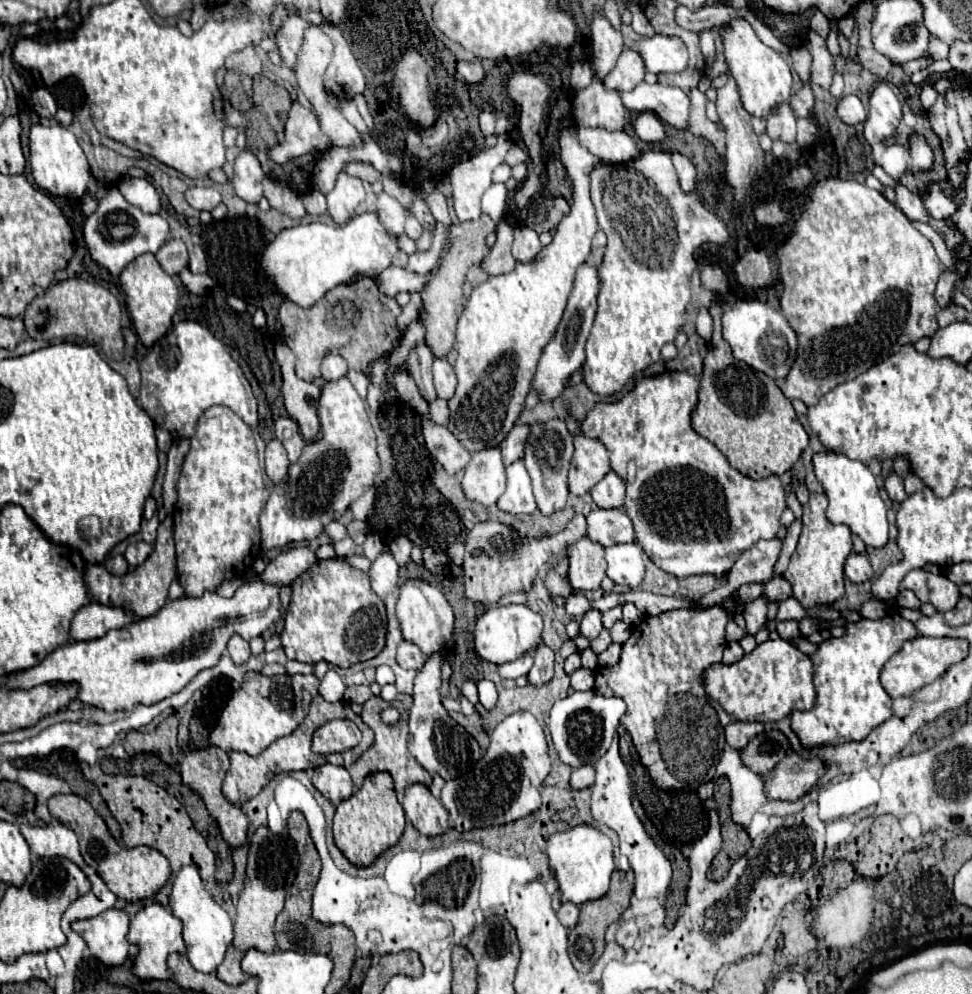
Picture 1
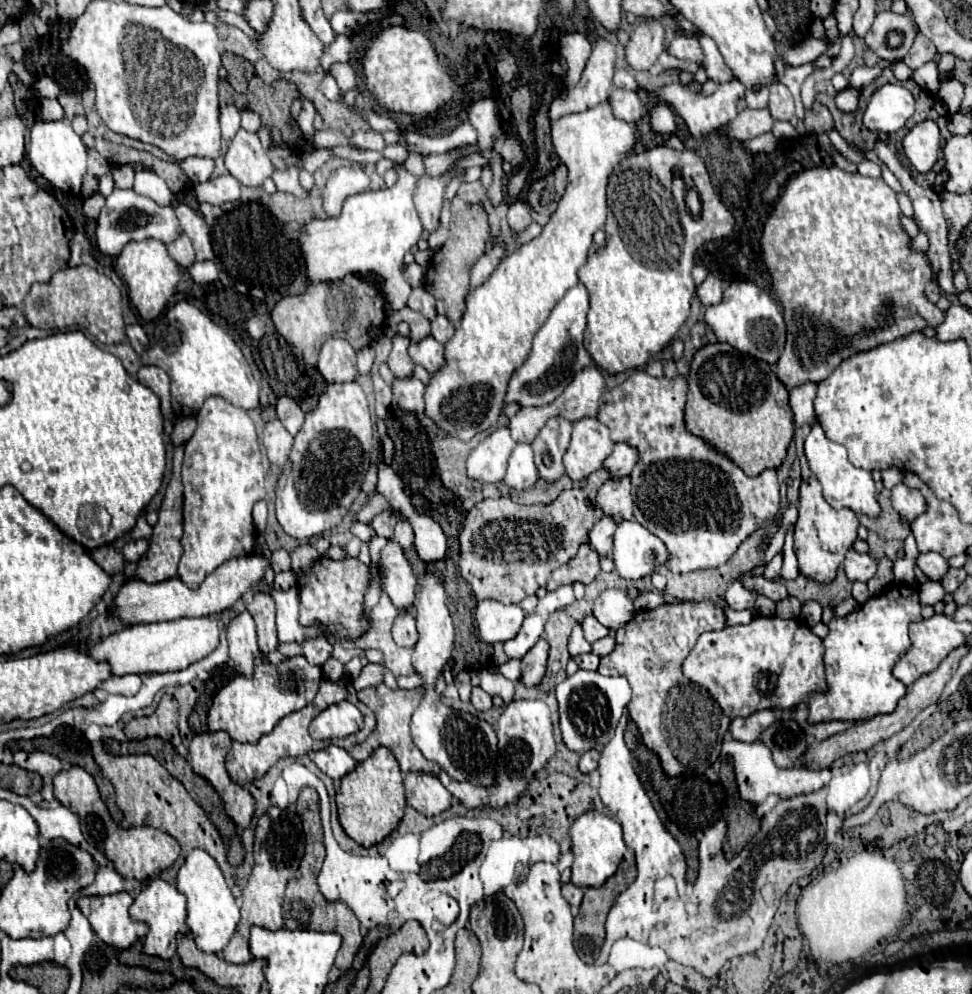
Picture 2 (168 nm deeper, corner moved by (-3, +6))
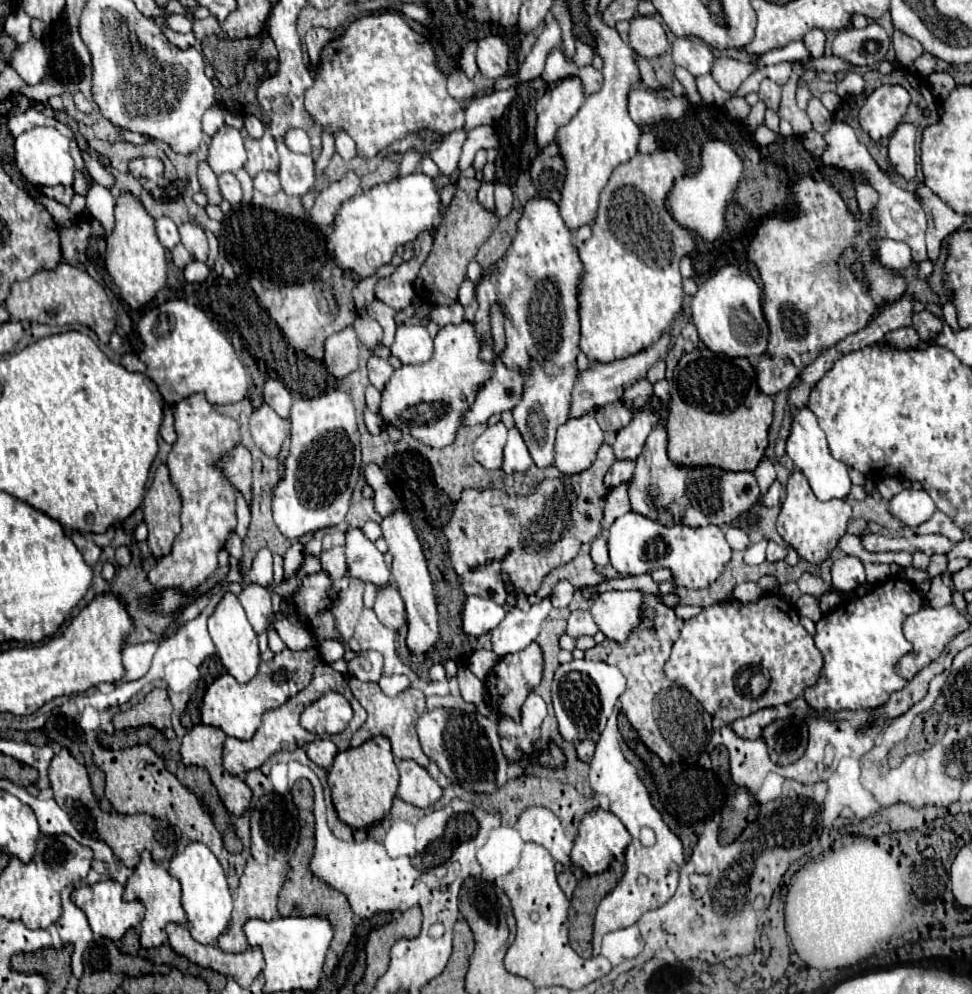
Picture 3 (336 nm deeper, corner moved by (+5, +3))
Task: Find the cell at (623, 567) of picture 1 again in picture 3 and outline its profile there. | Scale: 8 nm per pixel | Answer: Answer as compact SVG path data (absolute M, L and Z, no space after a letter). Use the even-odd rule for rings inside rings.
M626 513L618 517L608 531L610 563L622 577L634 577L652 573L660 567L668 567L674 573L678 585L686 589L704 589L720 577L726 563L730 561L732 549L726 543L724 529L708 525L704 529L690 529L686 525L664 527L656 521L648 521L638 513Z

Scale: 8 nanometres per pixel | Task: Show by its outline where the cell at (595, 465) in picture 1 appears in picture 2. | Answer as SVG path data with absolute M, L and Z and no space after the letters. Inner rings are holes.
M582 418L574 422L574 430L572 430L572 442L564 454L564 466L566 466L566 474L574 480L586 480L592 472L600 470L604 460L612 454L614 442L610 438L610 430L598 420L598 418Z

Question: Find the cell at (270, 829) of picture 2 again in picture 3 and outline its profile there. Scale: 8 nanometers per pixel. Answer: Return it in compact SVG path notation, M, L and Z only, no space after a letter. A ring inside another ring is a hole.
M290 793L262 797L250 811L250 823L252 823L252 839L250 839L252 855L248 857L246 869L244 869L244 873L240 877L240 885L236 889L236 901L234 901L230 925L218 939L218 947L224 953L242 953L248 949L246 937L242 931L242 927L248 919L272 921L278 917L276 901L278 901L278 893L284 885L284 877L288 873L288 857L286 855L294 855L294 849L298 845L300 825L298 825L296 807L292 803Z

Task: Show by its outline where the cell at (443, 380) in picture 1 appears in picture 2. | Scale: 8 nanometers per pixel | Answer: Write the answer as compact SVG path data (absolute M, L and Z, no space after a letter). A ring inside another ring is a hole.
M434 336L422 338L420 342L410 342L408 352L414 364L424 366L428 372L438 370L444 364L444 346Z

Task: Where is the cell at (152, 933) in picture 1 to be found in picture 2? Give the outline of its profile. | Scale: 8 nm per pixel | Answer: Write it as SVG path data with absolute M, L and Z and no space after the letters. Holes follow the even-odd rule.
M152 878L146 888L142 888L132 906L130 906L130 916L134 920L146 922L150 926L146 938L144 938L144 952L150 956L160 956L160 958L172 958L176 954L176 934L178 932L188 932L184 920L186 920L186 898L184 894L178 892L176 886L164 882L162 878Z

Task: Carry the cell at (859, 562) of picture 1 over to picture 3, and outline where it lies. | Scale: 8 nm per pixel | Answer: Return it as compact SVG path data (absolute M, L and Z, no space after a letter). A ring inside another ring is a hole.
M842 557L836 559L832 565L832 585L840 591L852 591L864 585L864 565L858 557Z

